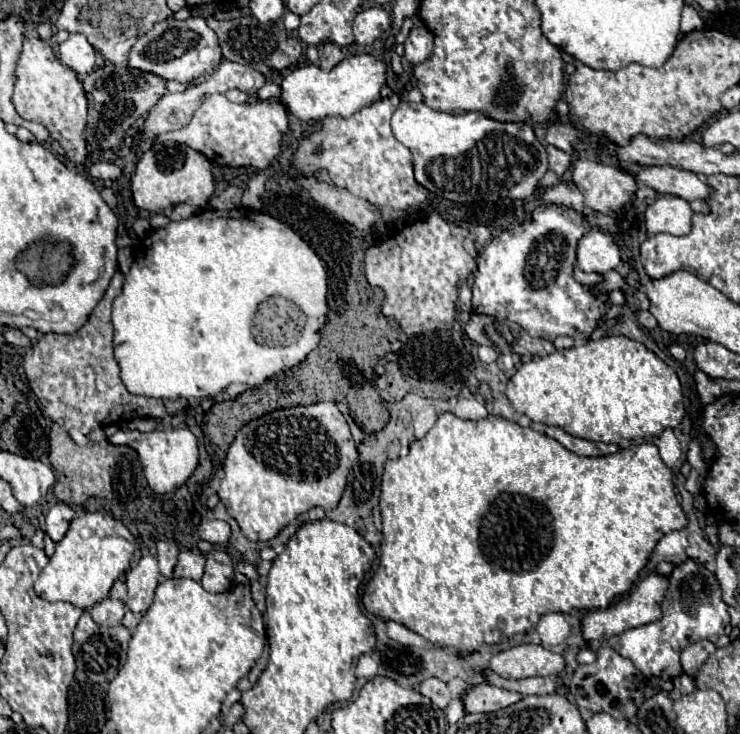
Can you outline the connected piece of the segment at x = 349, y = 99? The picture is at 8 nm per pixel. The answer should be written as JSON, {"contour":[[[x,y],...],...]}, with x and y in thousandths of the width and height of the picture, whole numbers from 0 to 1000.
{"contour":[[[499,72],[472,75],[447,97],[436,97],[428,89],[412,89],[385,99],[380,108],[380,138],[391,154],[409,165],[428,165],[447,157],[472,159],[491,143],[501,143],[515,135],[512,124],[520,116],[520,97],[523,89]]]}

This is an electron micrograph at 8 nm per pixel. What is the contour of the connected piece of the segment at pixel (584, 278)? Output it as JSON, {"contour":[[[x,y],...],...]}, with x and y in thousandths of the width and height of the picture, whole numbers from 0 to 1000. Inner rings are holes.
{"contour":[[[777,364],[777,369],[774,369],[774,377],[785,386],[785,388],[804,388],[804,386],[809,386],[812,383],[812,377],[807,375],[807,372],[791,372],[791,369],[785,369],[785,366],[780,366]]]}

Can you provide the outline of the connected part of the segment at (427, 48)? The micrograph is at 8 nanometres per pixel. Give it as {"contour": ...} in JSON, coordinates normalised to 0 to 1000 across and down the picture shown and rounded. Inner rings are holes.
{"contour":[[[574,34],[555,40],[553,50],[545,59],[547,64],[547,80],[558,89],[566,89],[582,78],[582,45]]]}

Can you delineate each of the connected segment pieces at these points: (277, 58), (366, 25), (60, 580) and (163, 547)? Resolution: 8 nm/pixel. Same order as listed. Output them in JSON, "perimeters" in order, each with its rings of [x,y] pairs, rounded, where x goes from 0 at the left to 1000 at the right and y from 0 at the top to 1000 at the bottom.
{"perimeters":[[[[282,23],[280,34],[293,45],[304,80],[328,86],[334,91],[345,91],[358,102],[364,102],[369,97],[382,97],[382,94],[399,89],[409,72],[407,59],[401,53],[396,53],[385,42],[385,37],[380,37],[374,31],[350,31],[350,29],[345,29],[345,23],[320,23],[320,26],[309,26],[309,29],[293,29],[293,26]]],[[[501,10],[480,23],[477,48],[485,61],[496,64],[526,37],[528,37],[528,20],[518,10]]],[[[116,698],[96,710],[91,729],[77,740],[74,756],[47,792],[47,808],[64,819],[93,819],[109,830],[126,827],[147,811],[158,786],[174,775],[182,753],[182,734],[174,721],[136,698]]],[[[215,737],[212,740],[212,762],[215,762],[218,783],[231,786],[231,781],[236,775],[239,756],[242,756],[242,745],[236,740],[228,740],[228,737]]]]}

